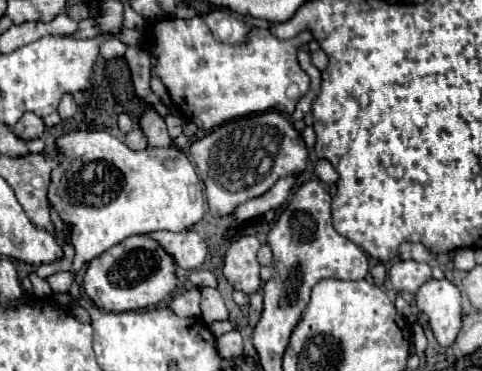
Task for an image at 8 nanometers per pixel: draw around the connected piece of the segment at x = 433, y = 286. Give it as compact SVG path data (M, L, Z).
M431 279L415 293L415 301L417 301L417 307L427 315L429 325L431 325L441 349L447 349L449 345L453 345L453 341L461 329L461 293L459 293L459 289L447 279Z

